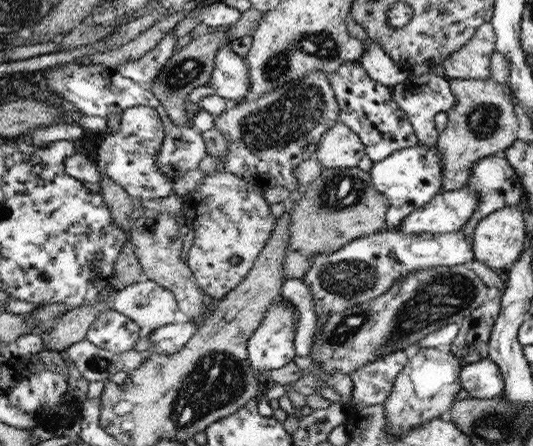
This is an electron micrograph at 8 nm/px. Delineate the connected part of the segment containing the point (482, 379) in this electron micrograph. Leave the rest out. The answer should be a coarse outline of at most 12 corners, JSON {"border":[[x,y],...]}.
{"border":[[489,358],[461,368],[462,389],[477,399],[504,390],[504,377]]}

